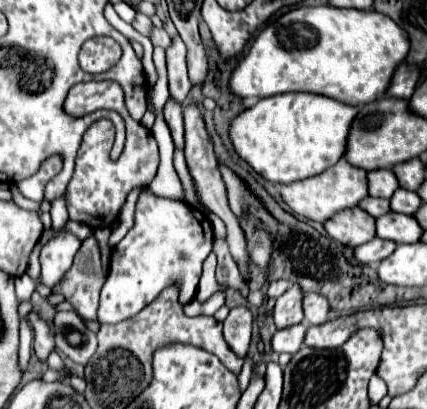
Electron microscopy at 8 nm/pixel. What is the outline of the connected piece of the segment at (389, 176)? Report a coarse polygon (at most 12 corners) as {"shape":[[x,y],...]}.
{"shape":[[370,170],[370,196],[390,198],[400,188],[394,170]]}

